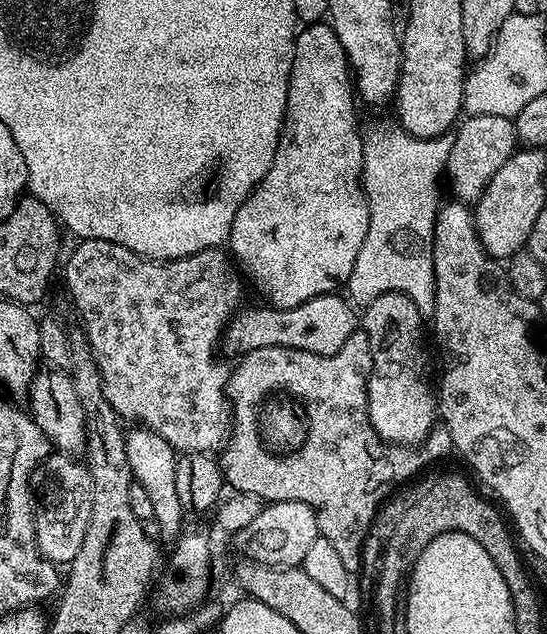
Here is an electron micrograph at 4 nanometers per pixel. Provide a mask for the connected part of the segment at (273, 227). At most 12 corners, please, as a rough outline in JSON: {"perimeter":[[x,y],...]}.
{"perimeter":[[293,41],[275,162],[227,241],[272,307],[348,285],[363,250],[349,59]]}

